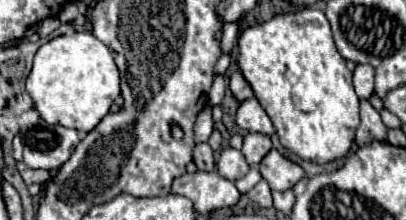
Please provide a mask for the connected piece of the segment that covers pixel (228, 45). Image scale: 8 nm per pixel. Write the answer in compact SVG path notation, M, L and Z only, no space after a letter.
M228 23L222 31L224 31L222 41L220 41L222 53L230 53L230 49L232 49L234 43L236 43L236 37L238 37L238 23Z

